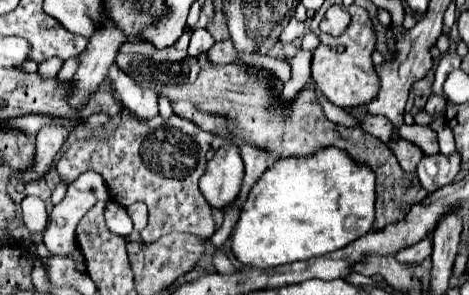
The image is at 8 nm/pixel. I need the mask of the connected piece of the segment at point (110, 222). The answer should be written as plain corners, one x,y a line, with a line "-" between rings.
108,201
104,217
106,217
106,225
110,227
110,231
114,231
122,237
128,237
132,233
132,219
128,217
124,207
118,207
118,203

